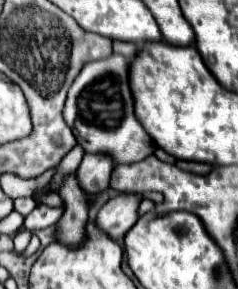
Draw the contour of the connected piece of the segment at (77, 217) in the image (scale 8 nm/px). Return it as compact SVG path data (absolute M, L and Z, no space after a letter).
M68 175L62 183L60 197L66 203L66 211L62 219L56 223L56 235L54 239L62 245L80 245L84 239L84 227L88 223L88 205L86 205L86 193L76 183L76 175Z

